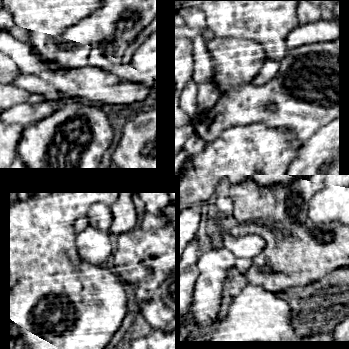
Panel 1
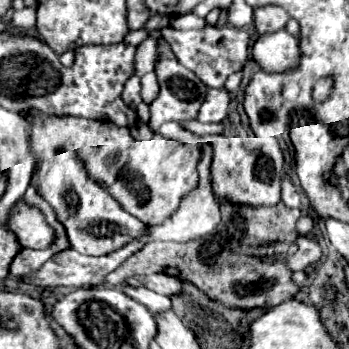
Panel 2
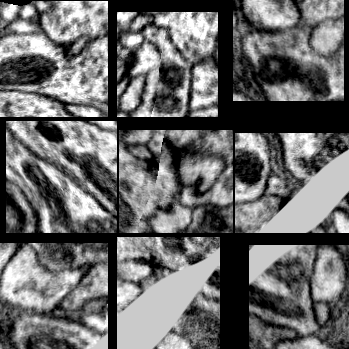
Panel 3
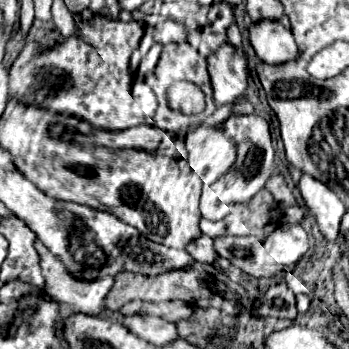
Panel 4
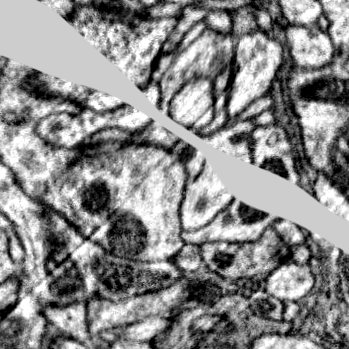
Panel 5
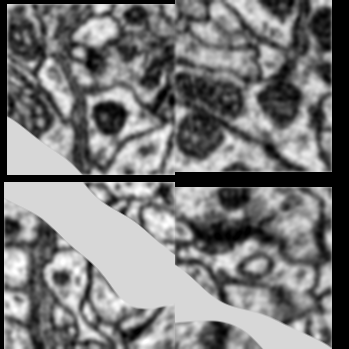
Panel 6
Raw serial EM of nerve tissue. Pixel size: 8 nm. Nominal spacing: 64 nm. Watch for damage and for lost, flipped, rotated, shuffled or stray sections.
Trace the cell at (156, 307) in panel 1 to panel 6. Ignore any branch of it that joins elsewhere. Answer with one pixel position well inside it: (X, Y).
(67, 277)

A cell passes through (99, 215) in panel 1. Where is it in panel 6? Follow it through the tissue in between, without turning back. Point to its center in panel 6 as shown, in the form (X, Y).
(16, 303)

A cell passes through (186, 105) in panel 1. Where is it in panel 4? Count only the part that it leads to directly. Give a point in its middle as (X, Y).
(147, 69)

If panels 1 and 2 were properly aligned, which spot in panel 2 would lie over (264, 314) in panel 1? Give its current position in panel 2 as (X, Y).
(270, 332)

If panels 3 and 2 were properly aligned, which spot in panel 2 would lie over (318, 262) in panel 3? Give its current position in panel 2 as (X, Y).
(300, 248)

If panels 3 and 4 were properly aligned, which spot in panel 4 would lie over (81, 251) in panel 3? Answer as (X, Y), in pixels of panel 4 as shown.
(116, 254)

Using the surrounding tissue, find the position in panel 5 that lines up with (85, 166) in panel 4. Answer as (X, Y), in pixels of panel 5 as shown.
(69, 160)

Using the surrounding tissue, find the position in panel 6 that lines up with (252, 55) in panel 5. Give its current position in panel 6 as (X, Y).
(74, 281)

